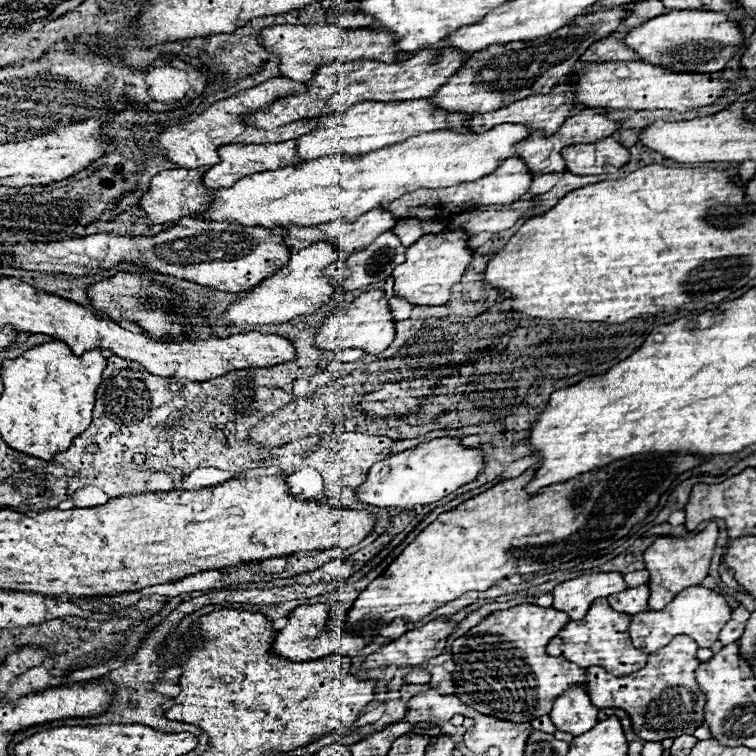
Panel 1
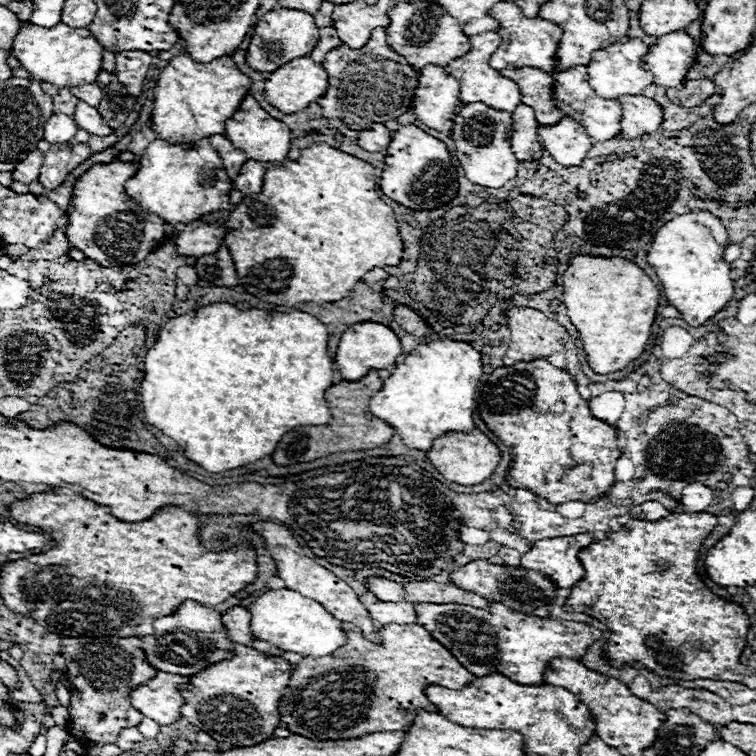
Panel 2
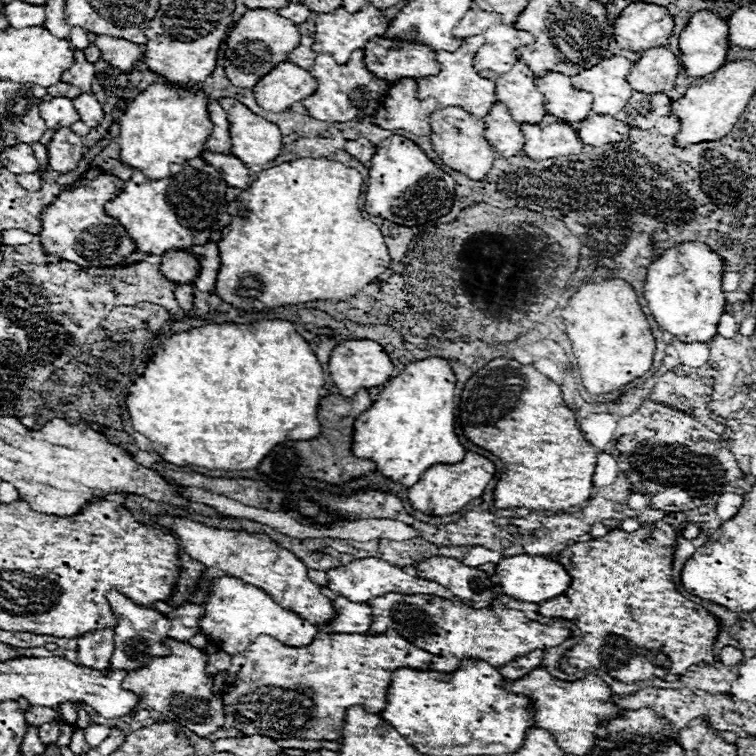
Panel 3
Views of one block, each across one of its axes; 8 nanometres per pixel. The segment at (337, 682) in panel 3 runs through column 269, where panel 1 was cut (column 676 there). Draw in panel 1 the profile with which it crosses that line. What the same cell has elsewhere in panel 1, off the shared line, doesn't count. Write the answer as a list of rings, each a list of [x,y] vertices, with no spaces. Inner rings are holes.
[[[674,636],[674,640],[648,654],[648,664],[628,676],[606,674],[604,668],[586,668],[586,692],[594,706],[598,708],[622,708],[632,720],[632,730],[642,740],[662,742],[666,738],[678,738],[682,734],[692,734],[704,716],[706,696],[698,692],[694,680],[694,670],[698,668],[696,658],[698,644],[688,636]]]

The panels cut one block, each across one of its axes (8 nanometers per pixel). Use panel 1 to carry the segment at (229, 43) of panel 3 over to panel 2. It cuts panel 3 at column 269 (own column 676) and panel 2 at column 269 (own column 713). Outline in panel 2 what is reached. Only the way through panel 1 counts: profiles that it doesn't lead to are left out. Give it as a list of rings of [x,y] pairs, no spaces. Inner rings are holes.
[[[272,10],[266,12],[254,26],[250,36],[250,46],[246,52],[246,64],[256,72],[274,72],[282,64],[308,56],[308,52],[318,44],[318,28],[314,24],[314,18],[308,12],[300,10]]]

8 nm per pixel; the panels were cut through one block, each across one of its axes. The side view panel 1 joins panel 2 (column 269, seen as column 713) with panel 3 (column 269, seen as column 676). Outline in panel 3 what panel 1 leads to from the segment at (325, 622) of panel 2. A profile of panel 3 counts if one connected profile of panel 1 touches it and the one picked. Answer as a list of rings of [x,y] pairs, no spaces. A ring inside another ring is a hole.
[[[222,576],[214,580],[212,594],[204,606],[206,616],[200,620],[200,628],[206,636],[212,636],[208,640],[226,654],[244,652],[244,648],[248,648],[248,644],[252,644],[260,634],[274,636],[288,646],[308,646],[320,632],[318,626],[310,624],[296,612],[276,604],[272,596],[268,596],[264,590],[232,576]]]

